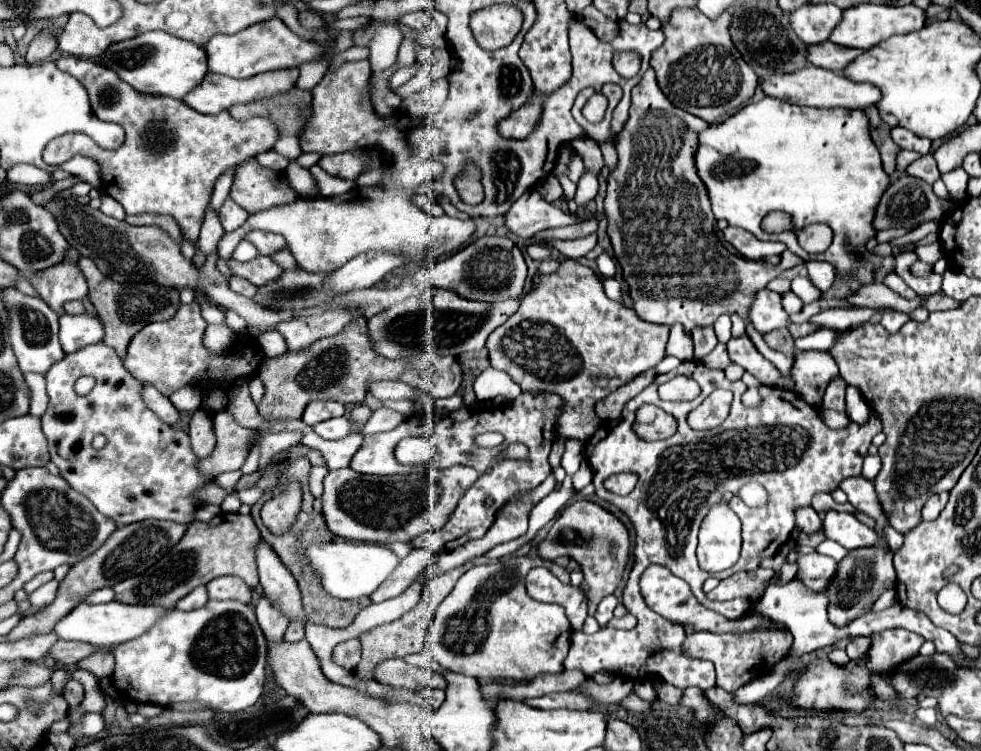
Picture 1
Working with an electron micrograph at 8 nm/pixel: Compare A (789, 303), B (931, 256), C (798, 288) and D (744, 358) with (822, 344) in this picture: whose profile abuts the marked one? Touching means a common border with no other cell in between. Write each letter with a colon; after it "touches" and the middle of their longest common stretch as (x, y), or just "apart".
A: apart
B: apart
C: apart
D: apart

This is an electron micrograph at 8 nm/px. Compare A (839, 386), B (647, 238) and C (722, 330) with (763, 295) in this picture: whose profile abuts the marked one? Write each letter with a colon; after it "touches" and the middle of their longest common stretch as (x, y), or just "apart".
A: apart
B: touches (748, 310)
C: apart

